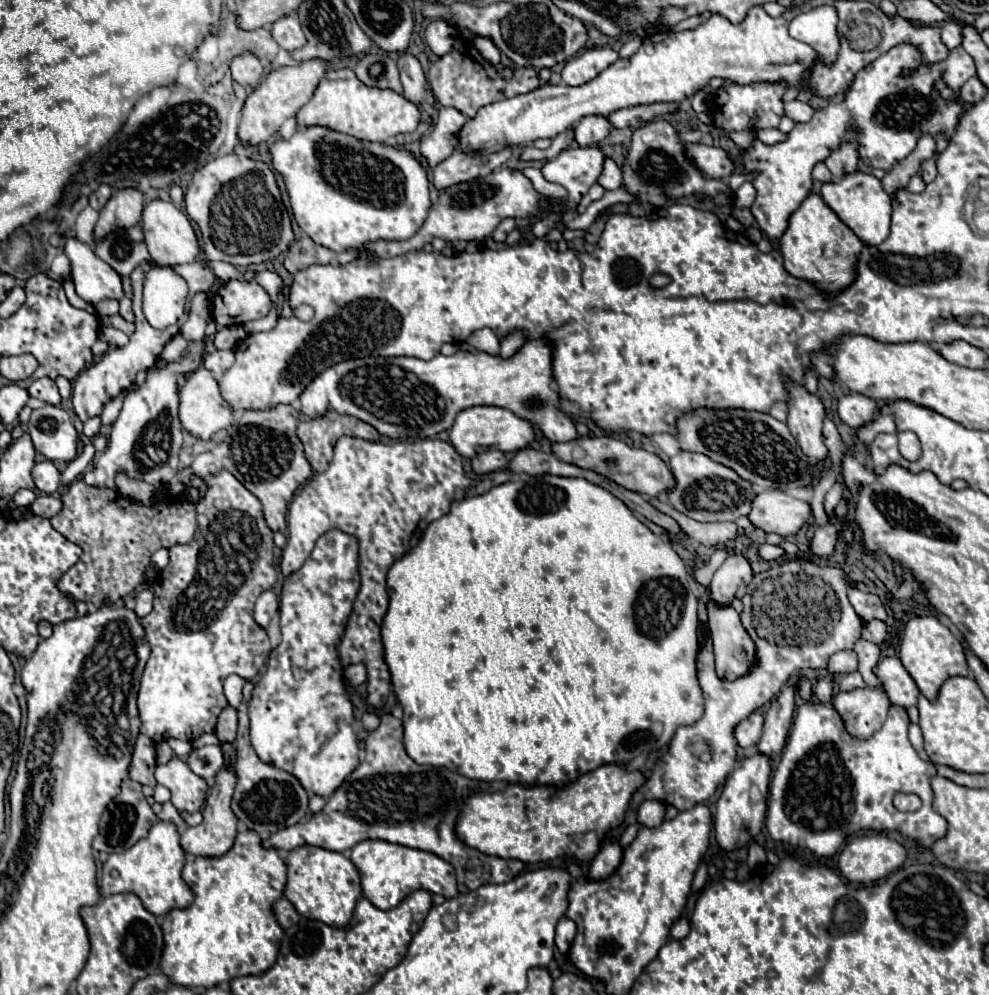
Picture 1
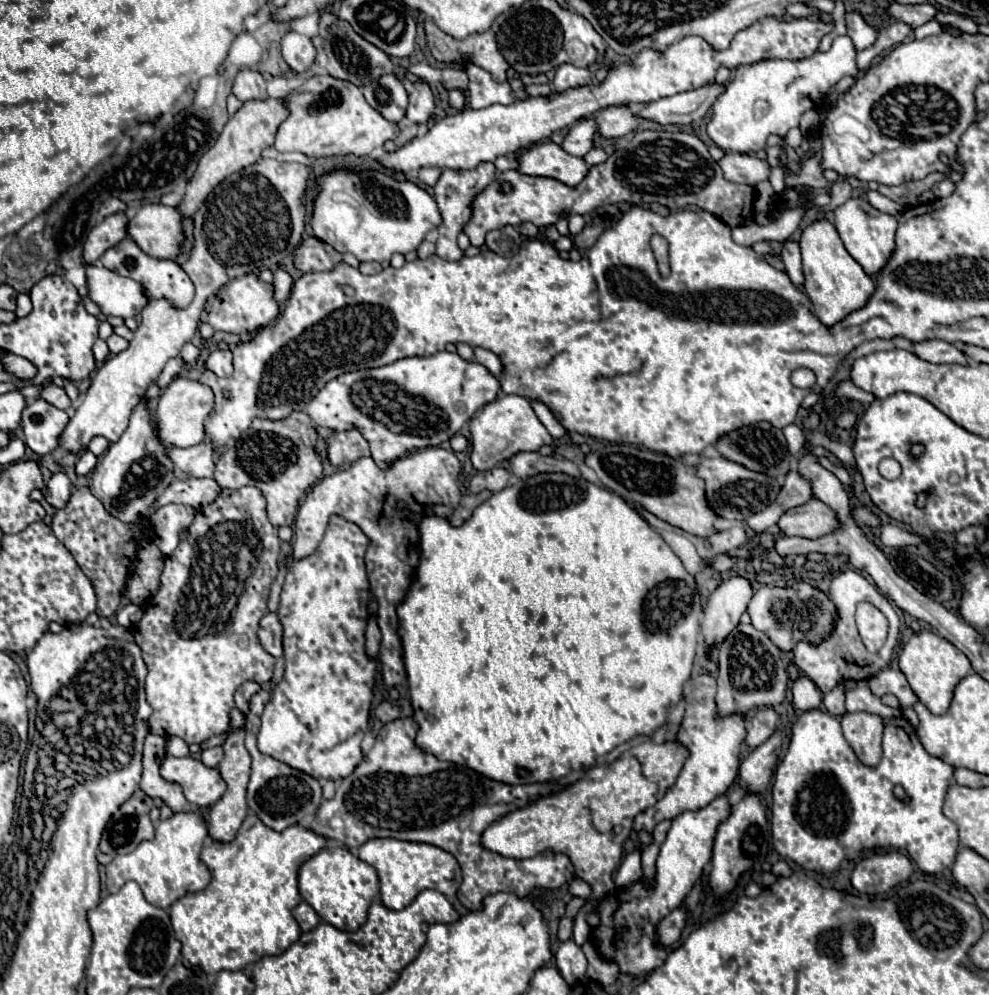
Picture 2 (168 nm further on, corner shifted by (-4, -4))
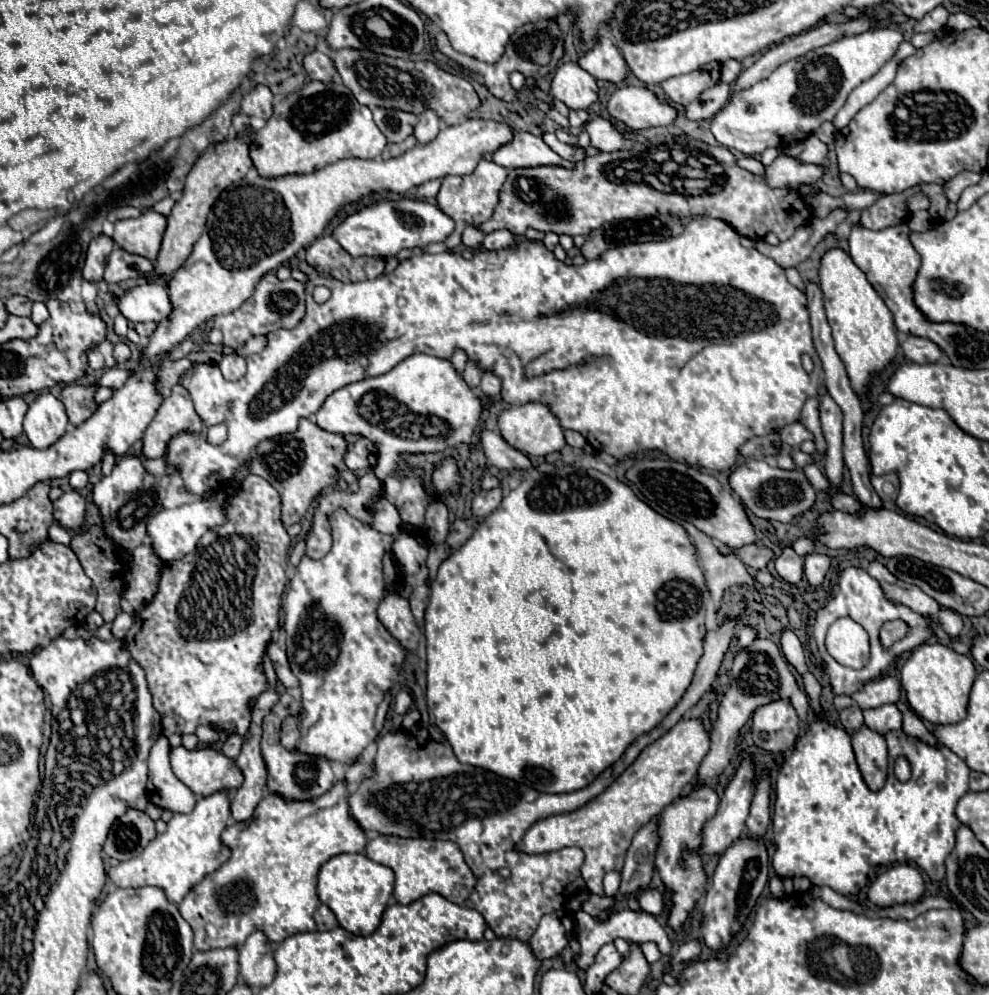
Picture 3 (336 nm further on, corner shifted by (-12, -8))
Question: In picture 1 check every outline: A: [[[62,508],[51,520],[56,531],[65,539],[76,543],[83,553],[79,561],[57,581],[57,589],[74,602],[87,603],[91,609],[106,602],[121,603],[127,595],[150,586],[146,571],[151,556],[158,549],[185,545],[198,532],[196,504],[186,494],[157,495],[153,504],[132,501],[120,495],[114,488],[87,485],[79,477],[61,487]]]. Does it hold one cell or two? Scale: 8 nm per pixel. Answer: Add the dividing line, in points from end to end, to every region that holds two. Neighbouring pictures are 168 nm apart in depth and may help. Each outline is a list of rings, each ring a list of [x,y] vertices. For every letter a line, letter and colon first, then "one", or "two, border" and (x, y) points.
A: one

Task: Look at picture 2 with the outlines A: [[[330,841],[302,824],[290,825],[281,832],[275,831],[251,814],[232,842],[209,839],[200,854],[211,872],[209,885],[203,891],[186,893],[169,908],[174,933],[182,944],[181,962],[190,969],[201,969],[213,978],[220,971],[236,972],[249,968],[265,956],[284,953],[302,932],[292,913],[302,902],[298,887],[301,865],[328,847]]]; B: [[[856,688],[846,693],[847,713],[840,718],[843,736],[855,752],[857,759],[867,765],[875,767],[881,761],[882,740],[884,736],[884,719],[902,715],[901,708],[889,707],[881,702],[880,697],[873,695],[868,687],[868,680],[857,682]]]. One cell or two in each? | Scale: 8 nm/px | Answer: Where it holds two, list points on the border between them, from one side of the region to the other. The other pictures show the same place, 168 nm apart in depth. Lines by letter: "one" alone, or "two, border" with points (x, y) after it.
A: one
B: two, border (847, 712), (868, 712), (877, 714), (883, 719)

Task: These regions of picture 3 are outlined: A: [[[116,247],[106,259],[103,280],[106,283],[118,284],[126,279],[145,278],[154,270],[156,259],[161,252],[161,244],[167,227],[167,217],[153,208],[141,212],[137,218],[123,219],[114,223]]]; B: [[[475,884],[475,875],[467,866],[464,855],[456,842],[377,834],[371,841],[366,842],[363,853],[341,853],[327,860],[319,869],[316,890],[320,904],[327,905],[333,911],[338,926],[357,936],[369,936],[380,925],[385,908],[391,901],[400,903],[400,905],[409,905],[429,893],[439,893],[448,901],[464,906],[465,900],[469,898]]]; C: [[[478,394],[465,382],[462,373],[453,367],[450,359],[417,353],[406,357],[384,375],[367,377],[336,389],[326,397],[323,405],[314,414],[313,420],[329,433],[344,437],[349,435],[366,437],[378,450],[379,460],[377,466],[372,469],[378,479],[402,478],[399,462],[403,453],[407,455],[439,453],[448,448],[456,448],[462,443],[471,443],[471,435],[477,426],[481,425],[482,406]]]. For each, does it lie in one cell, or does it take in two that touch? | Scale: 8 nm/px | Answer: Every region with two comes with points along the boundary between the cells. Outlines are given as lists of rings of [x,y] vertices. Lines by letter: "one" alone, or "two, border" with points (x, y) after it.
A: two, border (116, 246), (118, 245), (129, 252), (141, 254), (154, 263)
B: two, border (363, 853), (372, 860), (385, 864), (392, 870), (394, 879), (391, 897), (393, 900)
C: one

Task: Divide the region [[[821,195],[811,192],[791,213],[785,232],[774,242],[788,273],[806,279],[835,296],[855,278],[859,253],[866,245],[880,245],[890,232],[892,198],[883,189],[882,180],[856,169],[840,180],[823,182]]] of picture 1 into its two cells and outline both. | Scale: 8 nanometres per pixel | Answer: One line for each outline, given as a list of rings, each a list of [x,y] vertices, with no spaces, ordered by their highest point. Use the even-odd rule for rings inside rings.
[[[856,169],[840,180],[823,182],[821,198],[829,205],[839,219],[845,223],[866,245],[880,245],[890,232],[892,198],[883,189],[882,180],[871,173],[863,173]]]
[[[811,192],[796,211],[791,213],[785,232],[774,242],[782,256],[788,273],[798,279],[806,279],[827,293],[835,296],[855,278],[855,265],[863,242],[833,212],[825,200]]]

